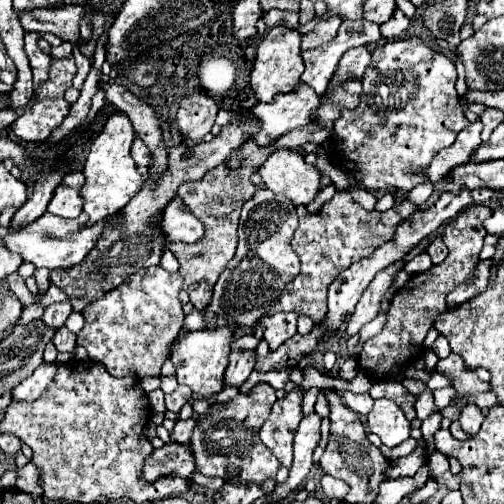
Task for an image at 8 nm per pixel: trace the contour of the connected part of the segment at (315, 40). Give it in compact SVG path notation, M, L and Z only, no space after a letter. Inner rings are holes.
M340 18L320 20L318 26L312 32L308 32L308 34L302 36L302 50L310 50L310 48L316 48L316 46L320 46L324 42L330 42L336 36L340 24L342 24Z

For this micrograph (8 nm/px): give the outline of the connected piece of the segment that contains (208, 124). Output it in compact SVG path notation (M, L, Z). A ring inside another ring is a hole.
M192 94L180 102L180 108L176 112L176 124L186 138L200 142L214 126L216 114L218 104L212 98L208 98L206 94Z

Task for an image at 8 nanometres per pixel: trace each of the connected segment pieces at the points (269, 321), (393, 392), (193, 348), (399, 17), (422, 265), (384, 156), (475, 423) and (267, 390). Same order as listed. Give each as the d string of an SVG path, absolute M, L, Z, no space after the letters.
M278 312L274 316L262 316L258 320L258 324L252 326L252 330L262 326L264 328L264 340L268 342L270 350L276 350L290 336L296 334L296 320L298 320L298 316L292 312Z
M376 382L370 388L370 396L372 398L392 398L396 404L400 404L400 408L404 410L404 414L406 414L408 420L412 420L416 416L414 408L408 408L406 406L408 402L414 402L416 396L410 394L400 382Z
M230 328L190 330L190 332L180 334L174 348L172 348L172 362L176 366L178 384L190 386L192 392L200 398L218 394L222 390L222 376L224 376L224 370L228 366L232 334L234 332Z
M396 10L394 16L392 16L388 22L384 22L384 24L380 26L382 38L386 38L386 40L398 38L398 36L408 28L408 24L410 24L410 20L404 16L404 12L402 12L402 10Z
M420 252L418 256L414 256L412 260L406 262L404 270L406 270L408 274L418 274L418 272L426 272L430 266L432 266L432 260L430 260L428 252Z
M410 36L386 42L372 52L362 86L360 106L344 110L334 122L342 144L330 146L330 158L342 170L360 170L366 190L398 188L410 192L426 180L414 172L426 168L438 150L452 146L458 132L470 124L456 92L456 66L422 38Z
M468 404L462 408L462 414L460 414L460 426L470 432L470 434L476 434L482 426L482 420L484 420L484 414L482 410L476 406L476 404Z
M260 382L256 384L246 396L236 396L228 404L212 404L206 414L198 418L198 424L192 432L192 450L196 458L196 470L204 476L220 476L224 478L230 466L236 466L240 472L238 476L230 476L230 482L256 482L264 484L266 480L274 478L280 464L278 458L268 452L268 448L262 444L258 430L264 424L266 416L270 414L272 404L276 402L276 390Z

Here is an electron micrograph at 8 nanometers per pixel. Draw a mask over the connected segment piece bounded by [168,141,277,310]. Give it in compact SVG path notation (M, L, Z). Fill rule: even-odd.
M253 141L246 142L241 148L245 159L238 169L230 171L228 166L220 164L210 172L206 172L202 180L184 182L178 190L178 198L182 198L188 204L190 212L196 214L198 220L202 220L202 224L204 224L204 236L198 242L168 244L168 248L174 252L174 256L180 262L178 272L184 276L184 290L190 294L190 302L198 310L204 310L206 304L210 304L210 292L212 292L218 276L222 274L226 264L234 258L236 242L238 242L236 230L238 230L240 206L246 202L246 198L252 198L256 190L256 186L251 182L251 175L277 149L276 145L259 147ZM240 171L246 171L246 176L243 174L243 181L241 181L242 173Z

